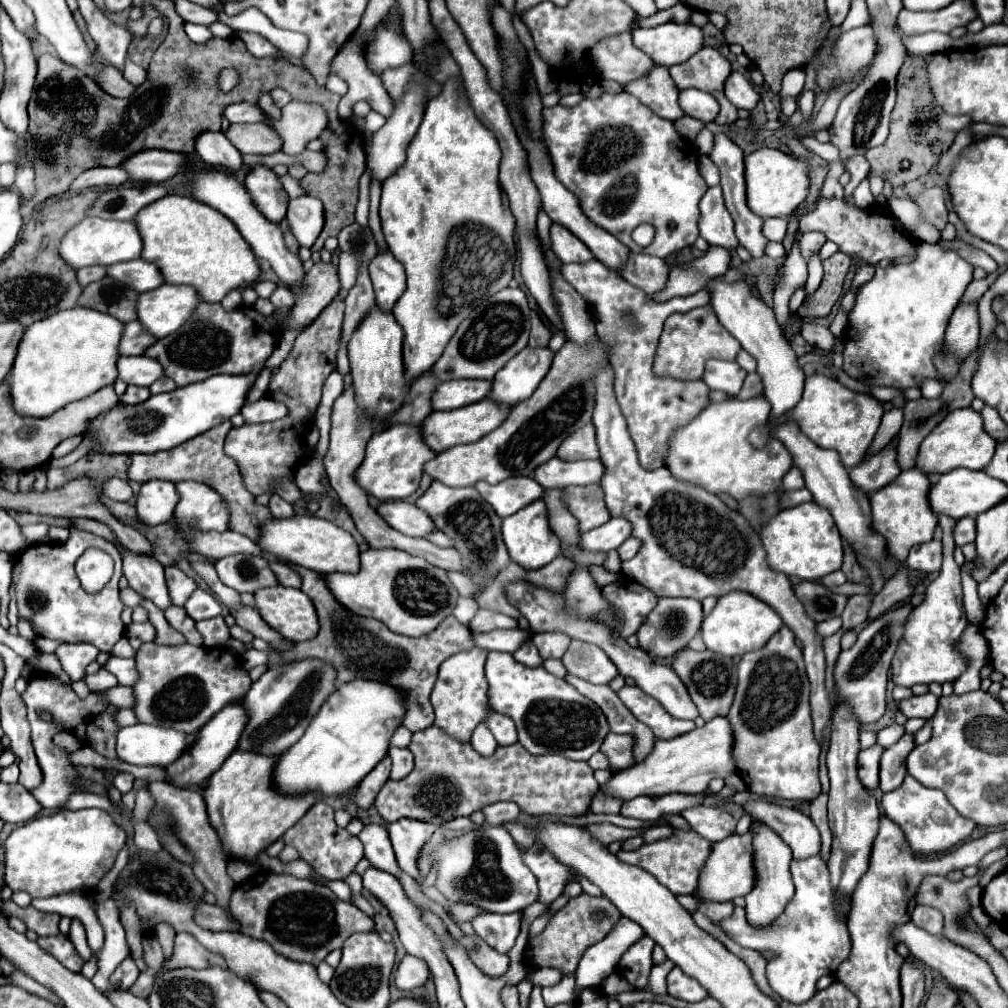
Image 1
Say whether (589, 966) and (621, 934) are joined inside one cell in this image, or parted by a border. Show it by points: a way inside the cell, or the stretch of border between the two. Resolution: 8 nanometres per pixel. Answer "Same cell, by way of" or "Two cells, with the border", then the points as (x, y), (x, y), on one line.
Same cell, by way of (610, 953)

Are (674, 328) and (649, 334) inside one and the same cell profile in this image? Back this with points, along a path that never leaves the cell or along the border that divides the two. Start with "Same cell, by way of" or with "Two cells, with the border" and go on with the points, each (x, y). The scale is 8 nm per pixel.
Two cells, with the border (702, 379), (682, 381), (658, 377), (653, 372), (653, 362), (665, 320), (671, 314), (685, 313), (689, 312), (689, 310), (709, 305)

